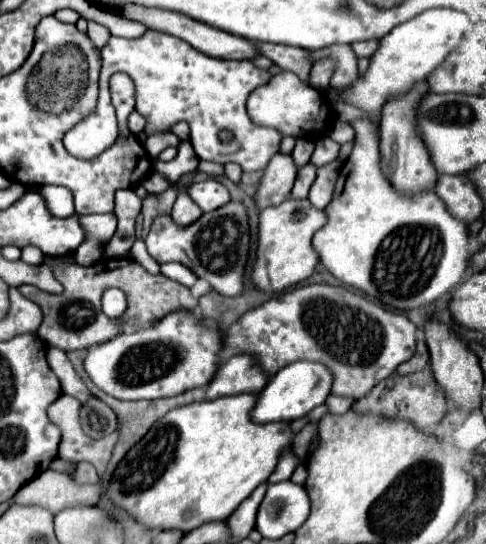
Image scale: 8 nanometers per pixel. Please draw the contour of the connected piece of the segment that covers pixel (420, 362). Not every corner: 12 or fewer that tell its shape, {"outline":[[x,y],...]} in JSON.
{"outline":[[418,340],[416,354],[398,368],[398,374],[424,370],[430,362],[428,346]]}

